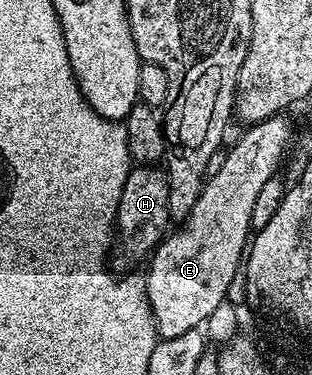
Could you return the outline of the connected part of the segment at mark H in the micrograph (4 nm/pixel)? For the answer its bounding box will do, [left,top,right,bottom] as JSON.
[116,165,172,268]

